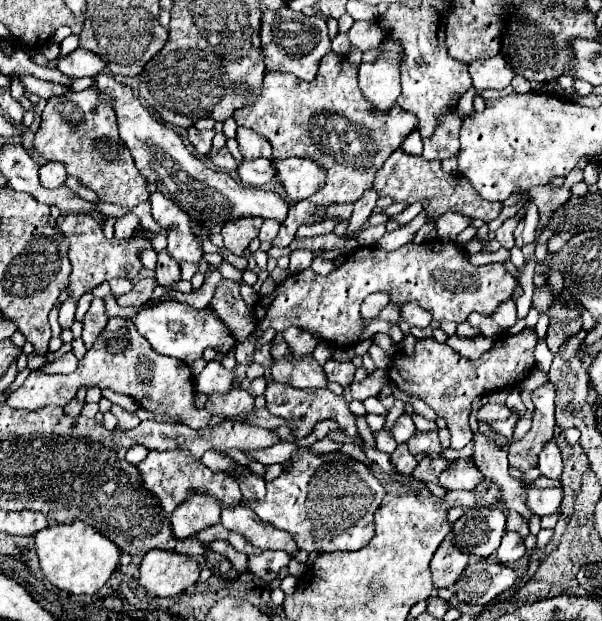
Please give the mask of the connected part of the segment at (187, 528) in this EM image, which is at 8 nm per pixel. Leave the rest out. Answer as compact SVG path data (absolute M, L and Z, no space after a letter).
M192 492L170 516L176 538L194 536L210 524L216 524L220 520L220 510L218 498L204 492Z

